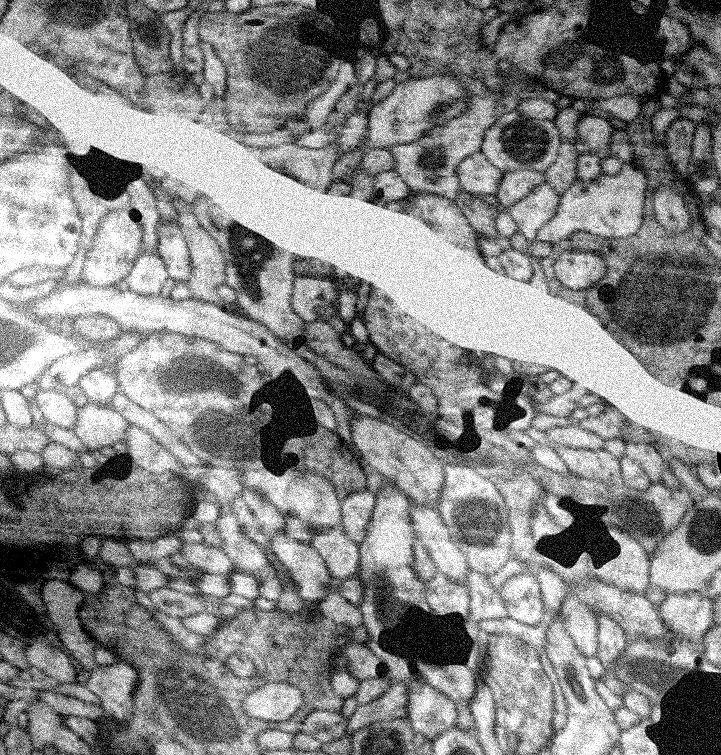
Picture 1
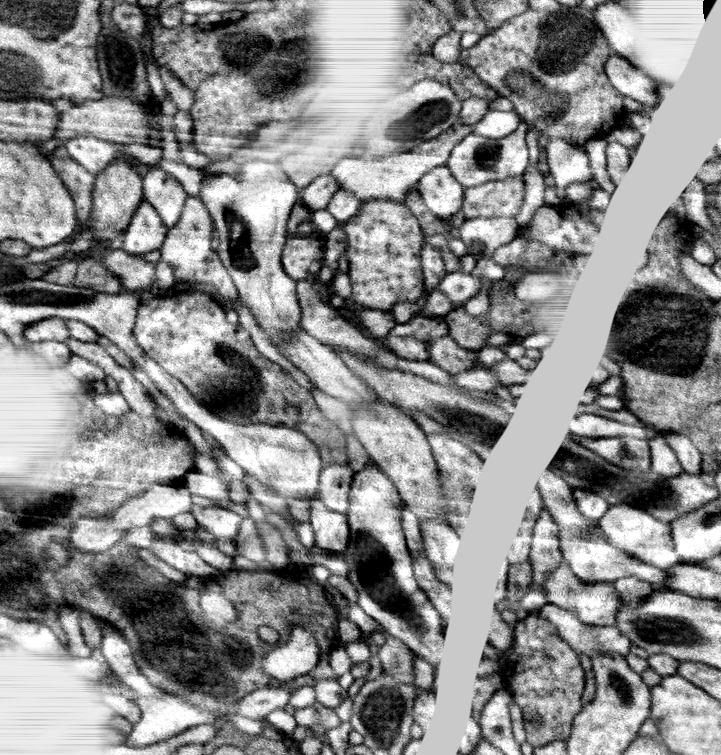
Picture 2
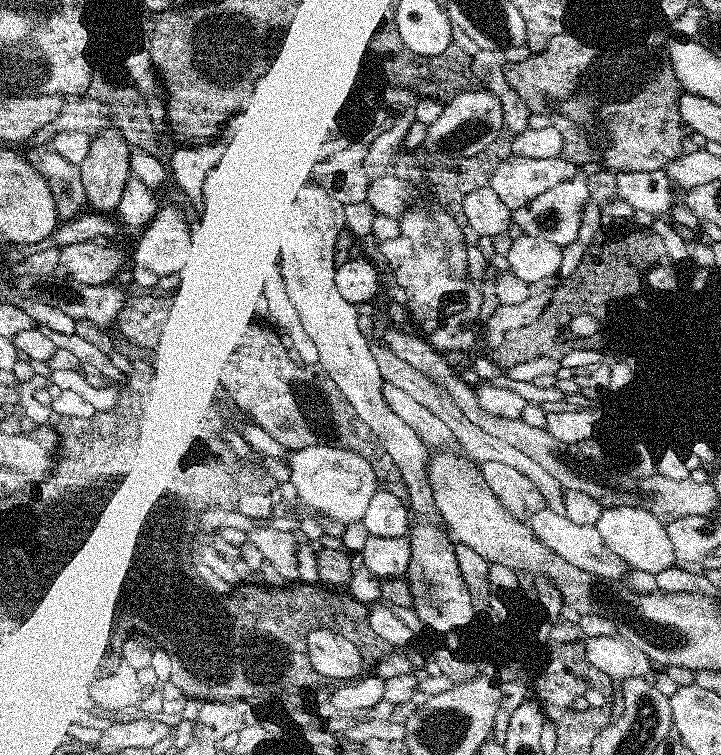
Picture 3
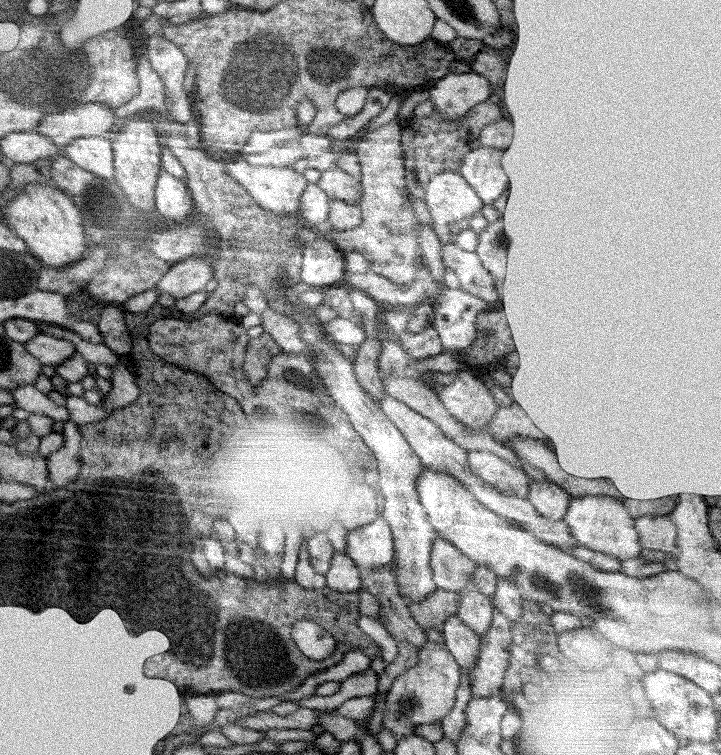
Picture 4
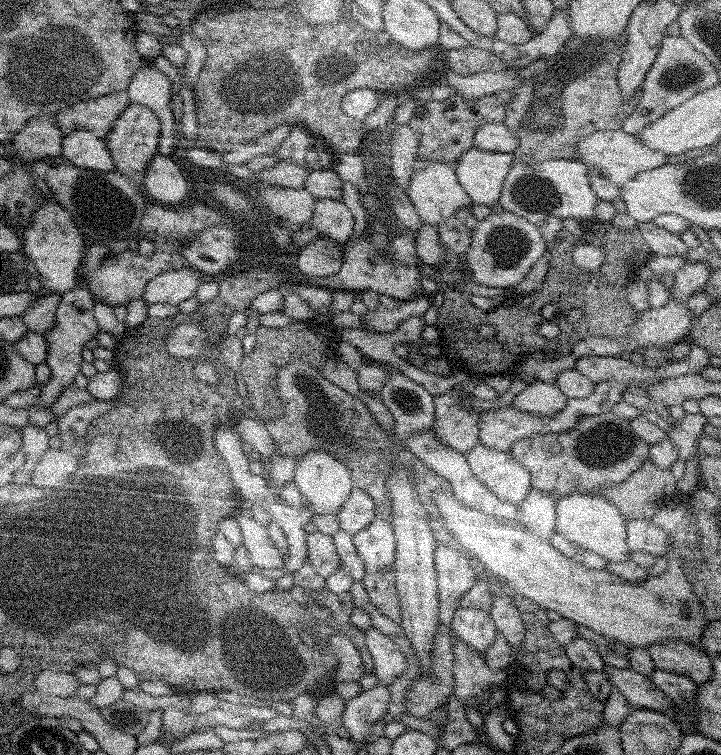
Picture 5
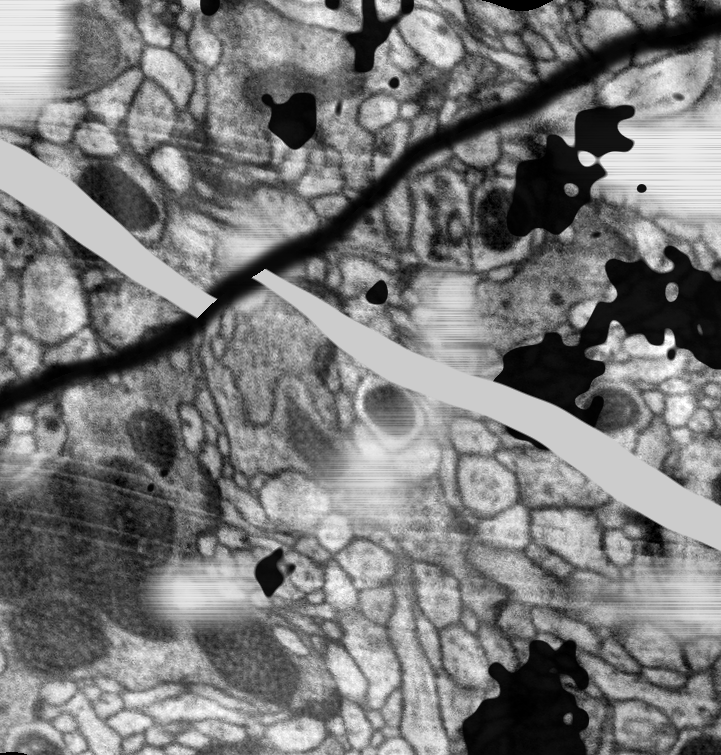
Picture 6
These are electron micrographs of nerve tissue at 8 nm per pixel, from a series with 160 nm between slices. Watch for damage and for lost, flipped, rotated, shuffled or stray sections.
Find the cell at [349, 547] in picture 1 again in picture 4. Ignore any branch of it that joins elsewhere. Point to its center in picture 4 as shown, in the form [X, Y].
[373, 548]

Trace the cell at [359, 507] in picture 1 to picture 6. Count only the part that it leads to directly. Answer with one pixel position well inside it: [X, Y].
[335, 533]

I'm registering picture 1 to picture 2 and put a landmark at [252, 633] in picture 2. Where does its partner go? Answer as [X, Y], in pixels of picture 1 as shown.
[250, 671]

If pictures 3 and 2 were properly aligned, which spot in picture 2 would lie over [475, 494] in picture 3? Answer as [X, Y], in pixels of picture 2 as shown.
[423, 472]

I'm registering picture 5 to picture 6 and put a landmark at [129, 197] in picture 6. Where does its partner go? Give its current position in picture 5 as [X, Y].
[113, 199]

